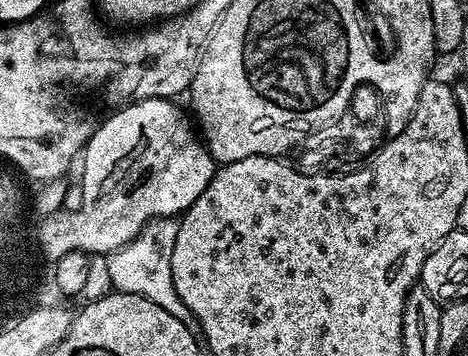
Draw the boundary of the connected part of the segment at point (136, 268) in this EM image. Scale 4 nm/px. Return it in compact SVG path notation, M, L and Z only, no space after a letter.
M155 217L138 231L138 235L122 248L107 254L108 277L112 280L111 288L118 293L133 293L150 299L150 303L158 303L162 311L170 311L174 319L178 319L194 334L200 333L200 325L194 315L178 299L178 291L174 291L174 279L170 271L170 255L174 255L174 239L178 239L179 220L176 217Z

